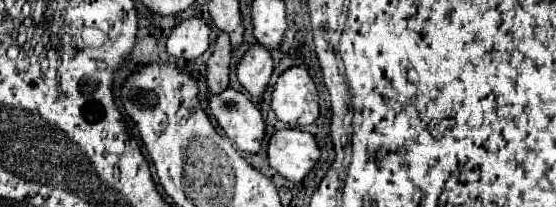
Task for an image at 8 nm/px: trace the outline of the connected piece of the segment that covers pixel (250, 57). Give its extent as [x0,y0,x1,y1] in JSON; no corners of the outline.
[238,44,274,98]

